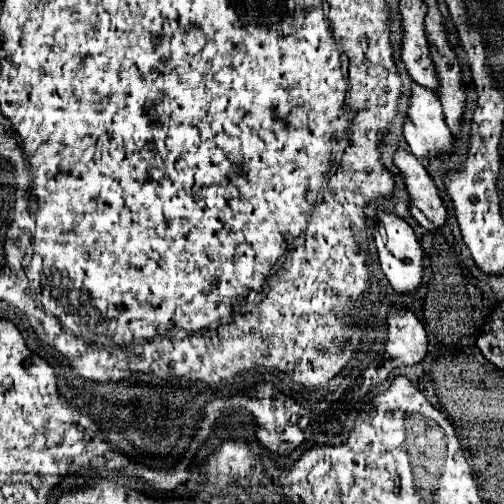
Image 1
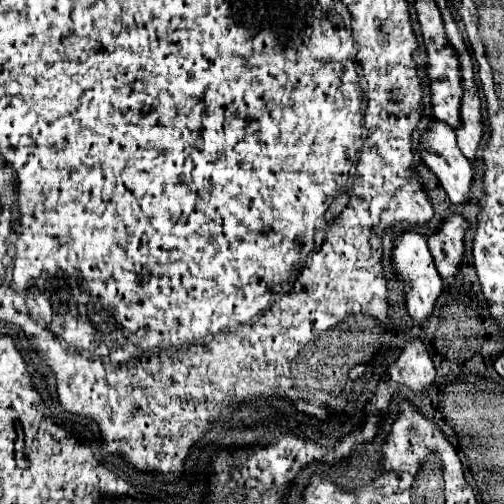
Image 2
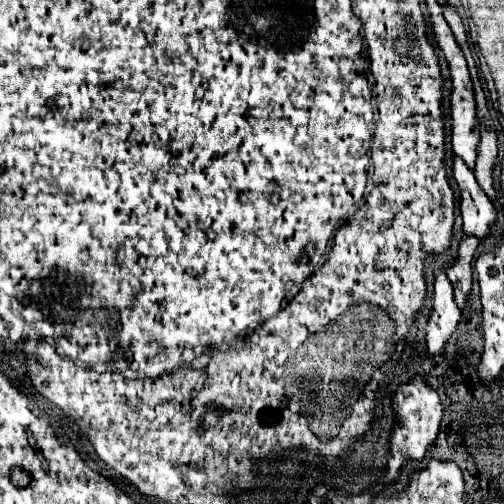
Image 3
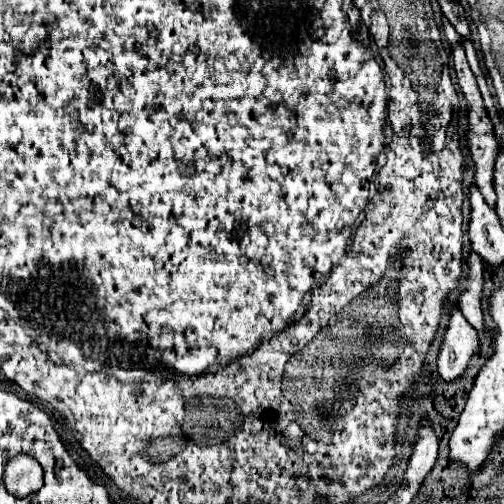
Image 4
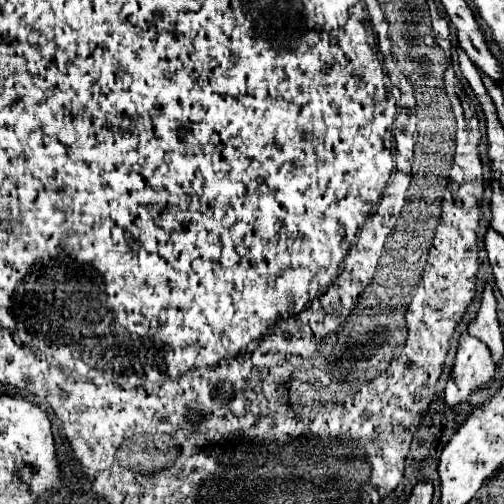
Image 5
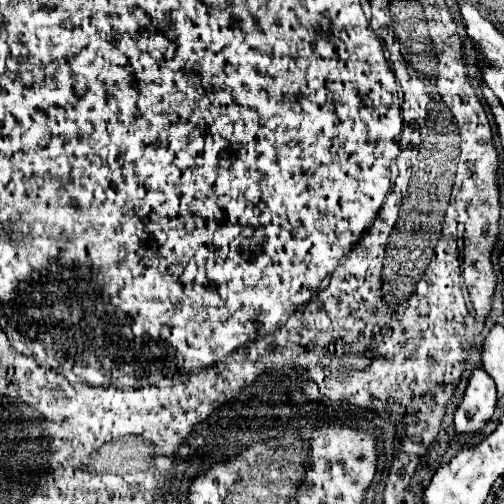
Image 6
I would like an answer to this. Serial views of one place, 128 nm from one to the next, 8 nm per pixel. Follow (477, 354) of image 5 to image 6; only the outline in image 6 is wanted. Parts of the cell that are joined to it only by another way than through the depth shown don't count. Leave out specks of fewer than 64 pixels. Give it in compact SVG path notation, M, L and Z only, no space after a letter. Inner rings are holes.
M476 366L468 378L464 396L454 414L454 426L460 434L478 432L496 408L496 384L482 366Z

